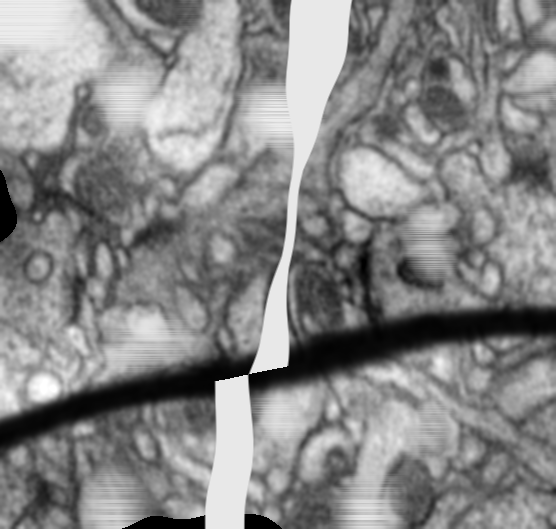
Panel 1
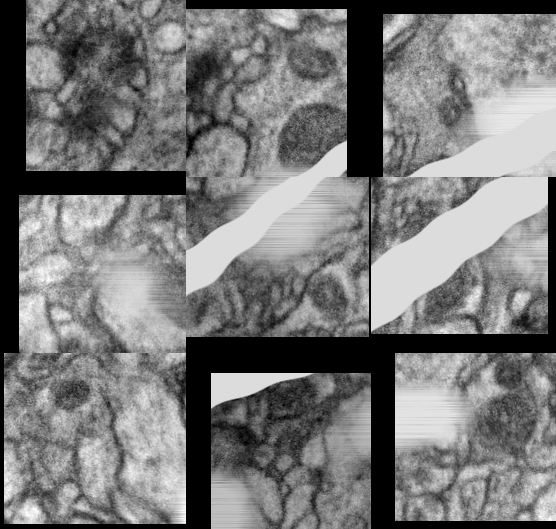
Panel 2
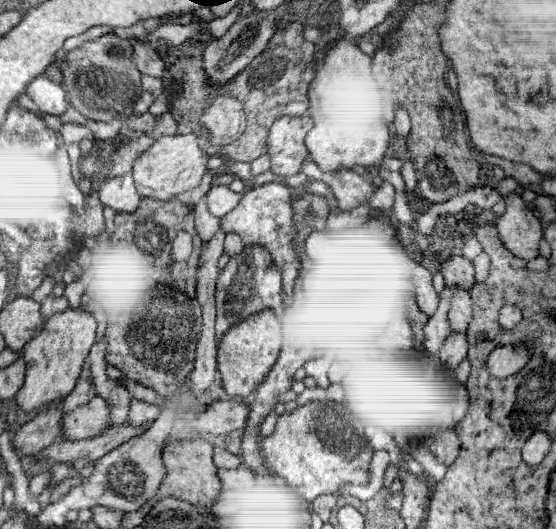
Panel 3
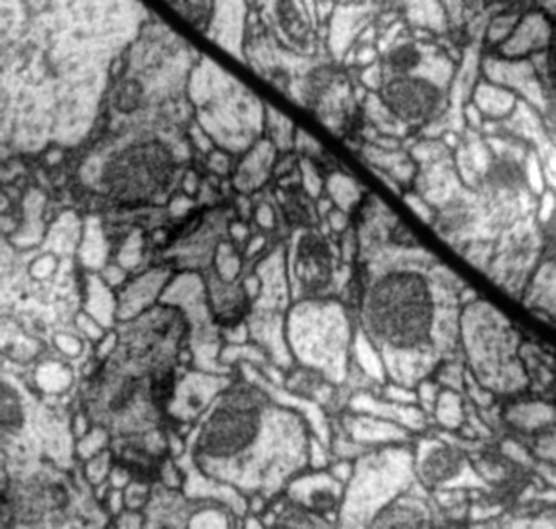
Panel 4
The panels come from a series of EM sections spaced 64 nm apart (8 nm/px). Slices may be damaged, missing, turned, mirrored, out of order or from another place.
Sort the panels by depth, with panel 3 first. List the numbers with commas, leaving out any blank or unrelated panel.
3, 2, 4, 1

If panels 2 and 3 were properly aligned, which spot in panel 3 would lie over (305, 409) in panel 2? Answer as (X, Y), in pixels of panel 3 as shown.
(451, 197)

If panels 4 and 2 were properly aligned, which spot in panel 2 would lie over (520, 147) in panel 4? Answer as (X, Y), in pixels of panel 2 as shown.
(425, 477)

